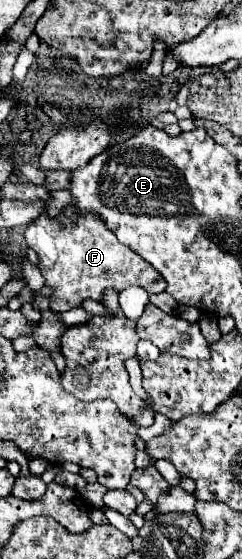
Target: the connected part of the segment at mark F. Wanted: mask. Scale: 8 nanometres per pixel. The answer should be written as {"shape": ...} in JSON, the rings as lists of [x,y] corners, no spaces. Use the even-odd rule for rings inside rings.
{"shape":[[[64,207],[56,219],[48,219],[48,215],[40,215],[26,229],[28,247],[34,249],[40,257],[40,271],[46,281],[54,289],[50,297],[52,311],[68,311],[80,307],[82,299],[102,301],[102,291],[106,287],[116,287],[118,291],[138,285],[148,293],[162,293],[166,289],[166,281],[150,263],[134,255],[134,251],[126,249],[118,243],[116,235],[102,227],[102,221],[96,215],[78,215],[74,207]]]}

